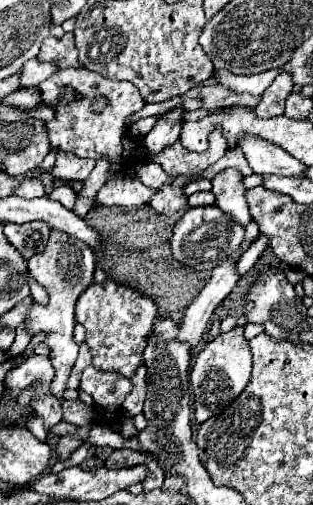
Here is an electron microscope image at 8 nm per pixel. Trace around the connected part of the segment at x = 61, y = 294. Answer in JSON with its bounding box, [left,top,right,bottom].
[26,229,96,399]

